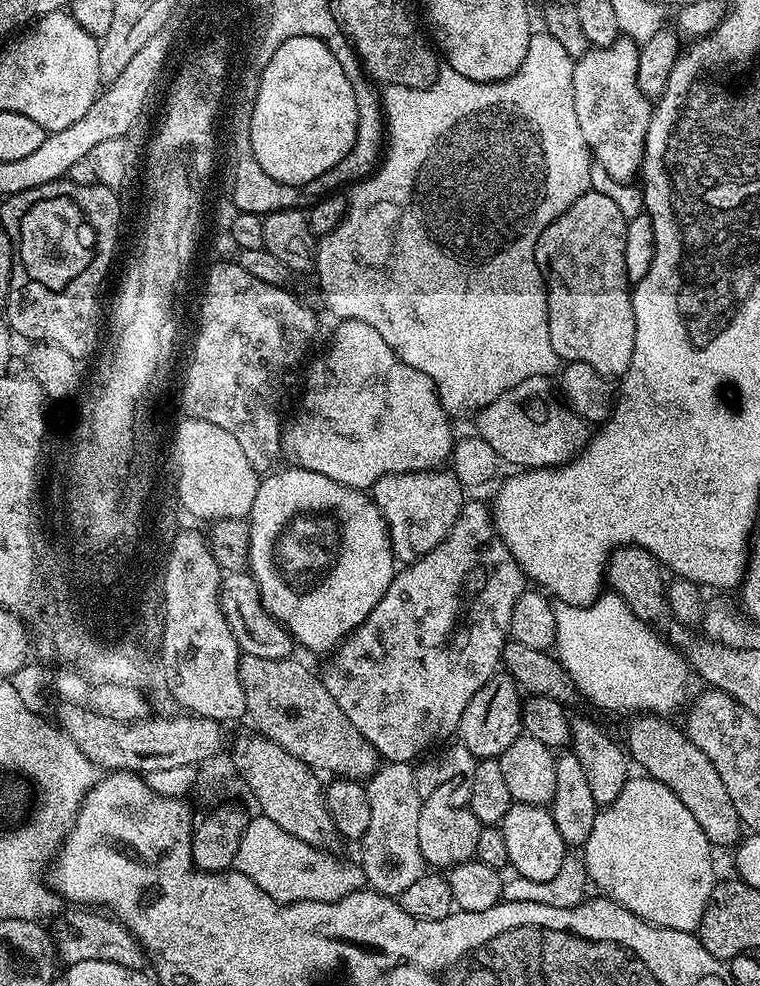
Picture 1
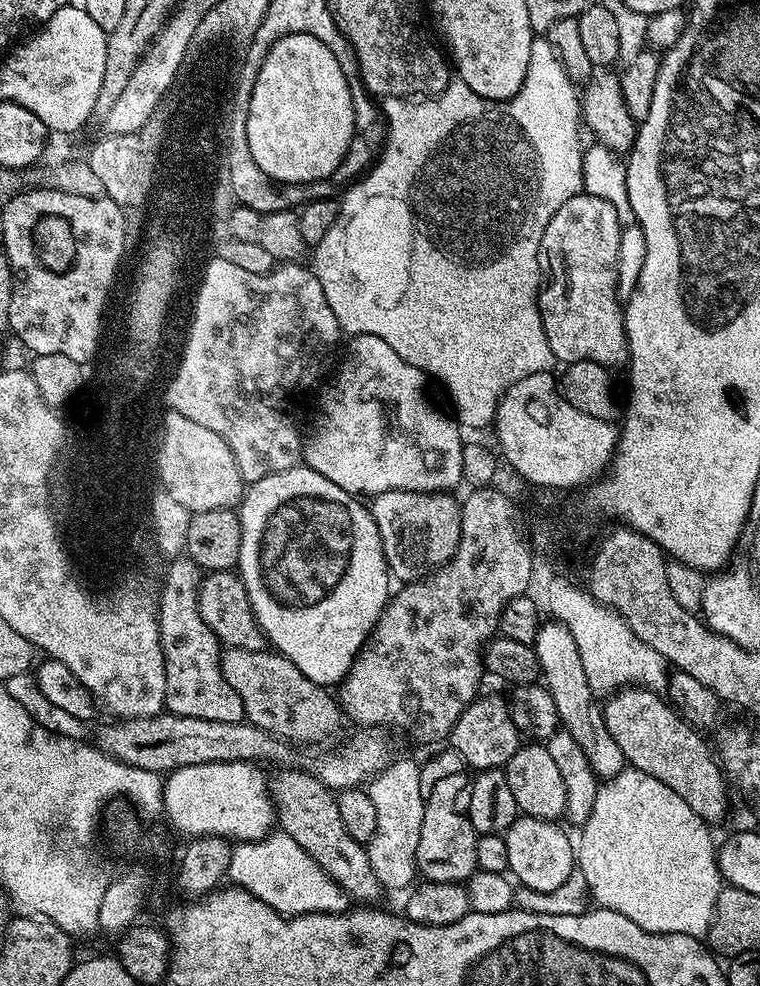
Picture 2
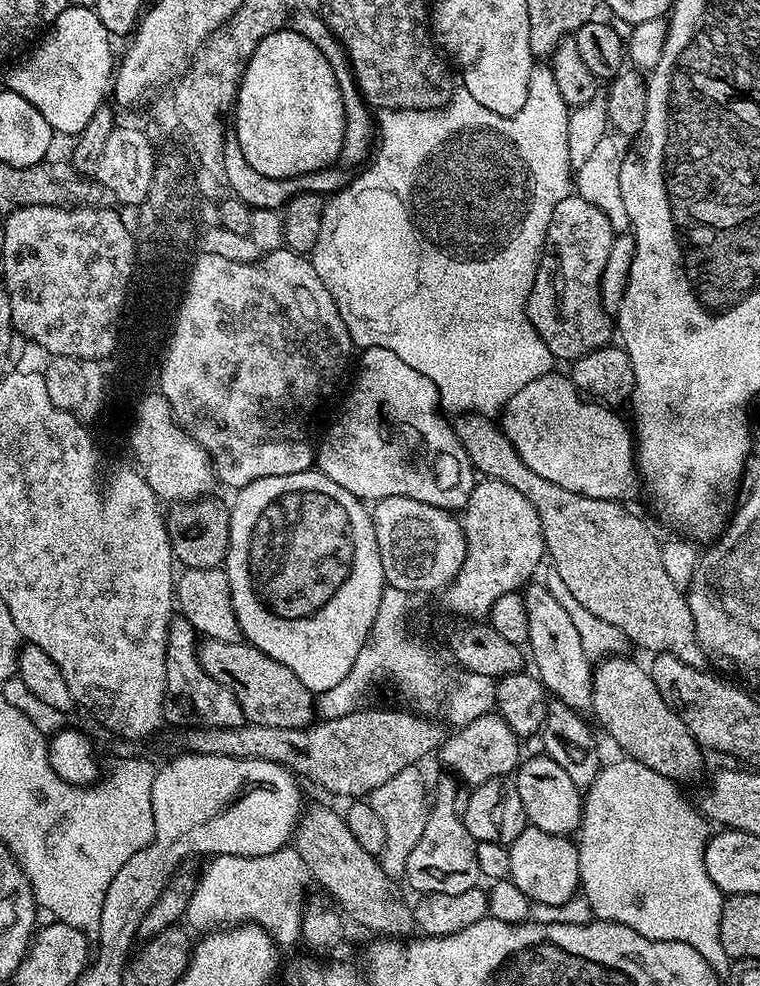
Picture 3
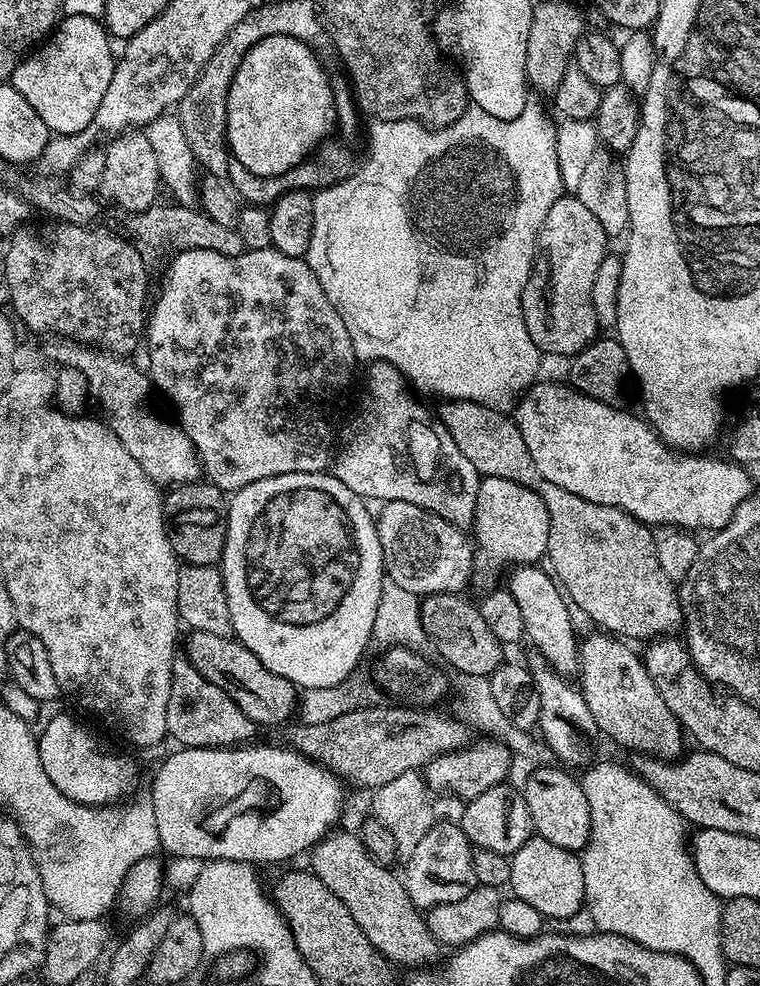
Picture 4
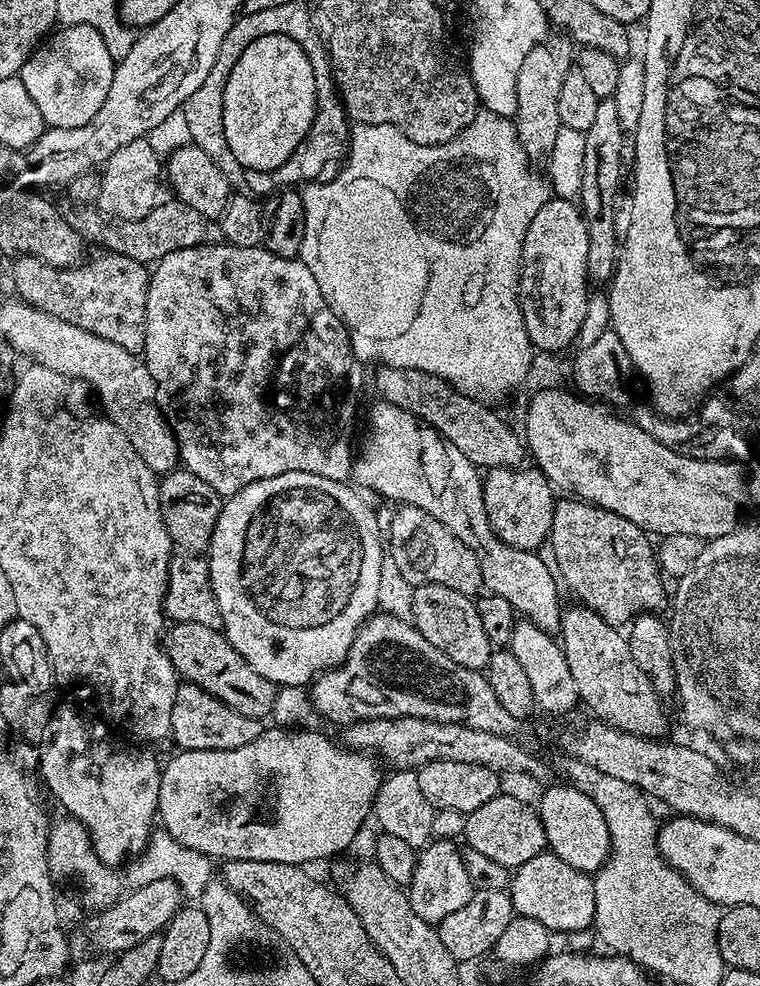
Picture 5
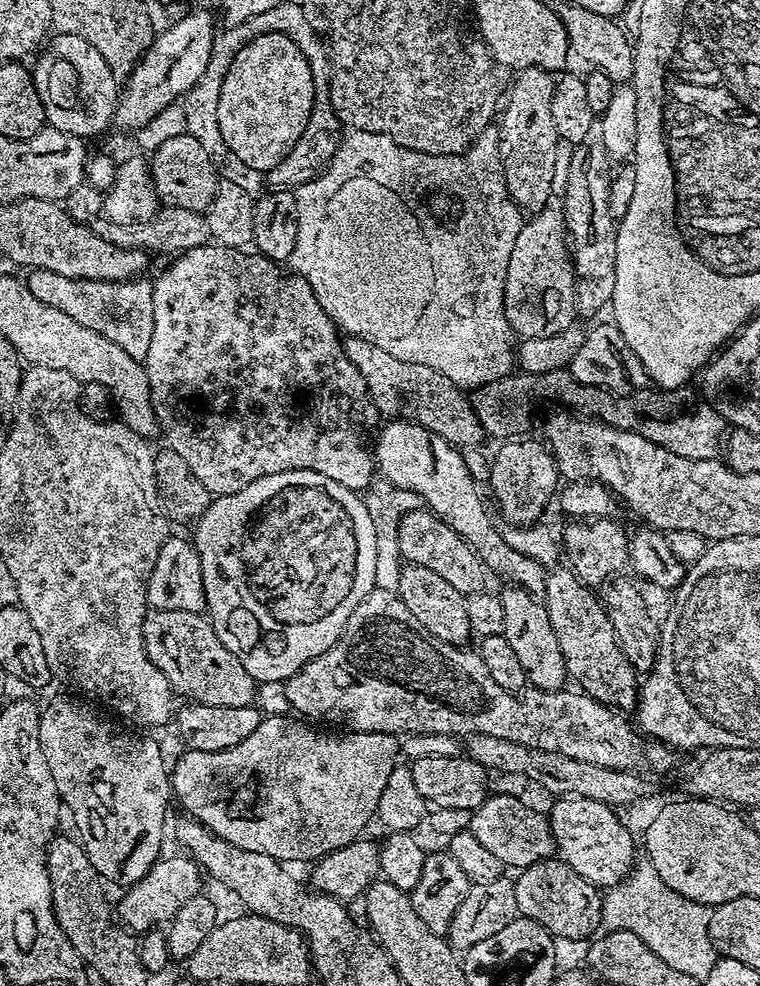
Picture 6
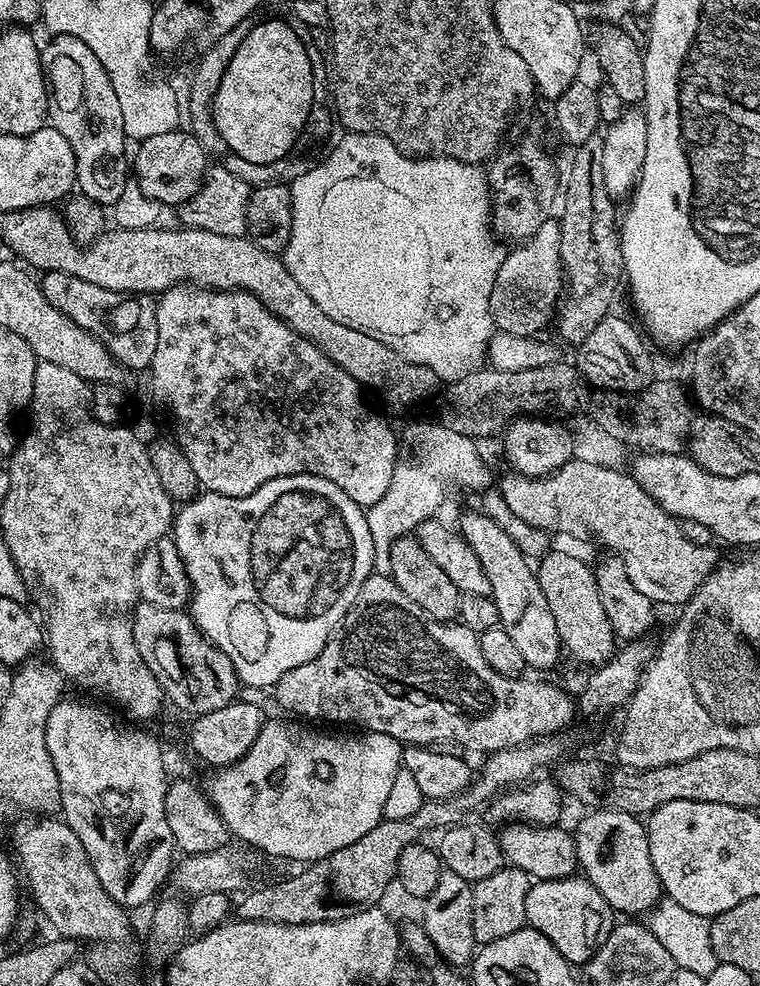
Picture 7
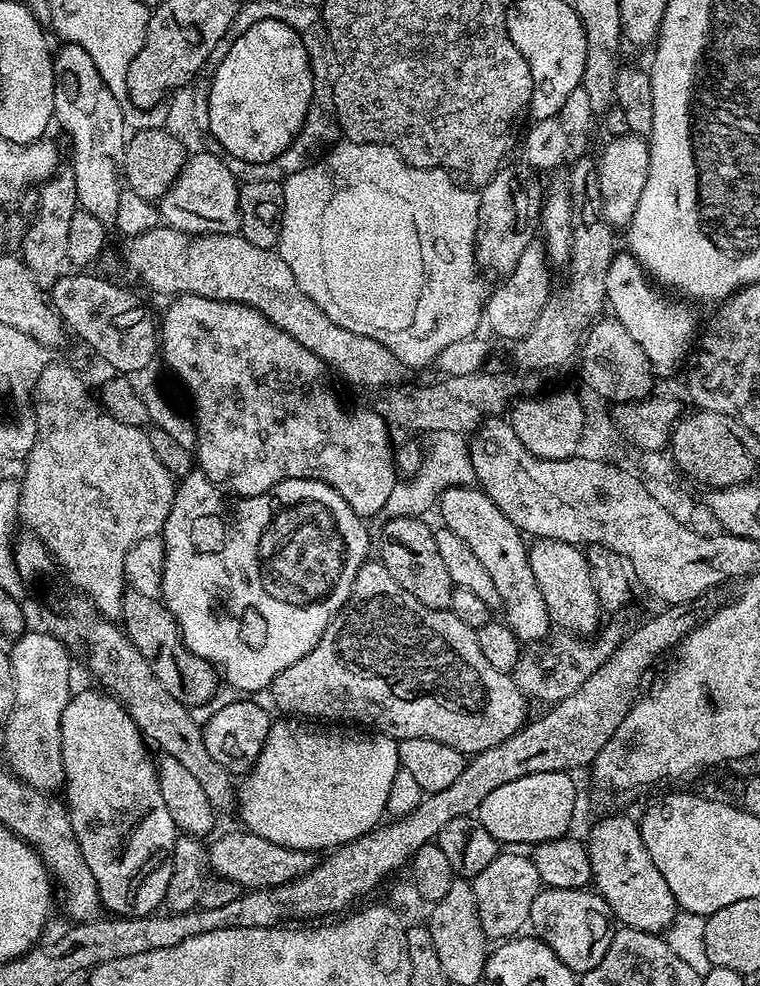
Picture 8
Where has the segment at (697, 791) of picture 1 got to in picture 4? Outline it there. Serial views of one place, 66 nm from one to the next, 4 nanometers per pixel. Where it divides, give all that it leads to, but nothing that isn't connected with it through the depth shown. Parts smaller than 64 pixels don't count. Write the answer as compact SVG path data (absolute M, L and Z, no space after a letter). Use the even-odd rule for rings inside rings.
M611 634L596 635L600 636L588 636L585 640L583 637L579 641L578 687L601 733L629 748L629 753L659 760L677 759L685 751L686 733L678 718L670 714L670 706L662 702L662 694L654 690L643 659L637 653L635 656L623 639Z

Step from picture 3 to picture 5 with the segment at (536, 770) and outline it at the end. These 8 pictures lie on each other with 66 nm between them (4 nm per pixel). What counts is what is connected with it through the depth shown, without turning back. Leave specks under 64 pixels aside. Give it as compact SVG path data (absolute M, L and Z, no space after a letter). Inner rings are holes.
M567 782L560 783L549 783L538 803L538 815L548 839L548 848L562 858L562 862L570 862L574 870L595 874L608 861L608 851L612 848L606 818L602 818L602 810L598 810L594 798L582 794L582 790Z

